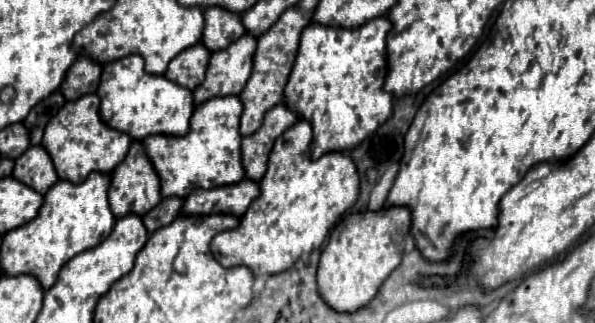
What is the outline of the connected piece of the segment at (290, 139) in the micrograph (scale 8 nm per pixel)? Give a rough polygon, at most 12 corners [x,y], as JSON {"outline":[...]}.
{"outline":[[275,140],[259,196],[211,240],[223,268],[285,272],[355,204],[353,160]]}

